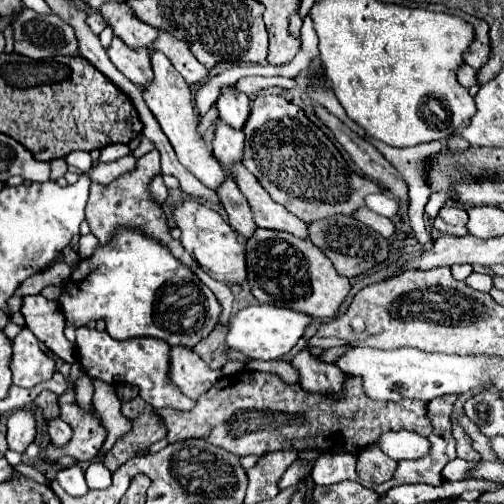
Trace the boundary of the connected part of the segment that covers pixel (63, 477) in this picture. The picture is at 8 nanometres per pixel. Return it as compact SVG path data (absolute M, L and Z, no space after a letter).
M69 466L57 472L57 482L61 484L61 488L71 494L71 496L83 496L89 492L87 484L85 484L85 476L83 470L79 466Z

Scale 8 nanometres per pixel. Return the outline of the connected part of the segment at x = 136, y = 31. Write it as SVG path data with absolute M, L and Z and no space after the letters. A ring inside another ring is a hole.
M105 2L99 12L105 16L115 36L119 36L127 46L145 46L149 52L153 52L151 42L157 38L157 28L141 22L127 2Z

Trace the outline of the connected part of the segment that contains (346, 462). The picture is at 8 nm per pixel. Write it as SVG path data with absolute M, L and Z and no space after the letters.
M321 454L313 466L311 478L315 484L337 484L341 480L355 480L363 484L363 480L355 474L357 456L353 454Z

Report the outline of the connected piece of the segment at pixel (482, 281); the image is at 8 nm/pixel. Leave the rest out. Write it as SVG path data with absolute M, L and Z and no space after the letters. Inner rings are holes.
M473 272L473 274L467 278L467 282L469 282L475 290L481 290L481 292L489 292L491 286L493 286L493 280L491 280L489 274L477 274L477 272Z

